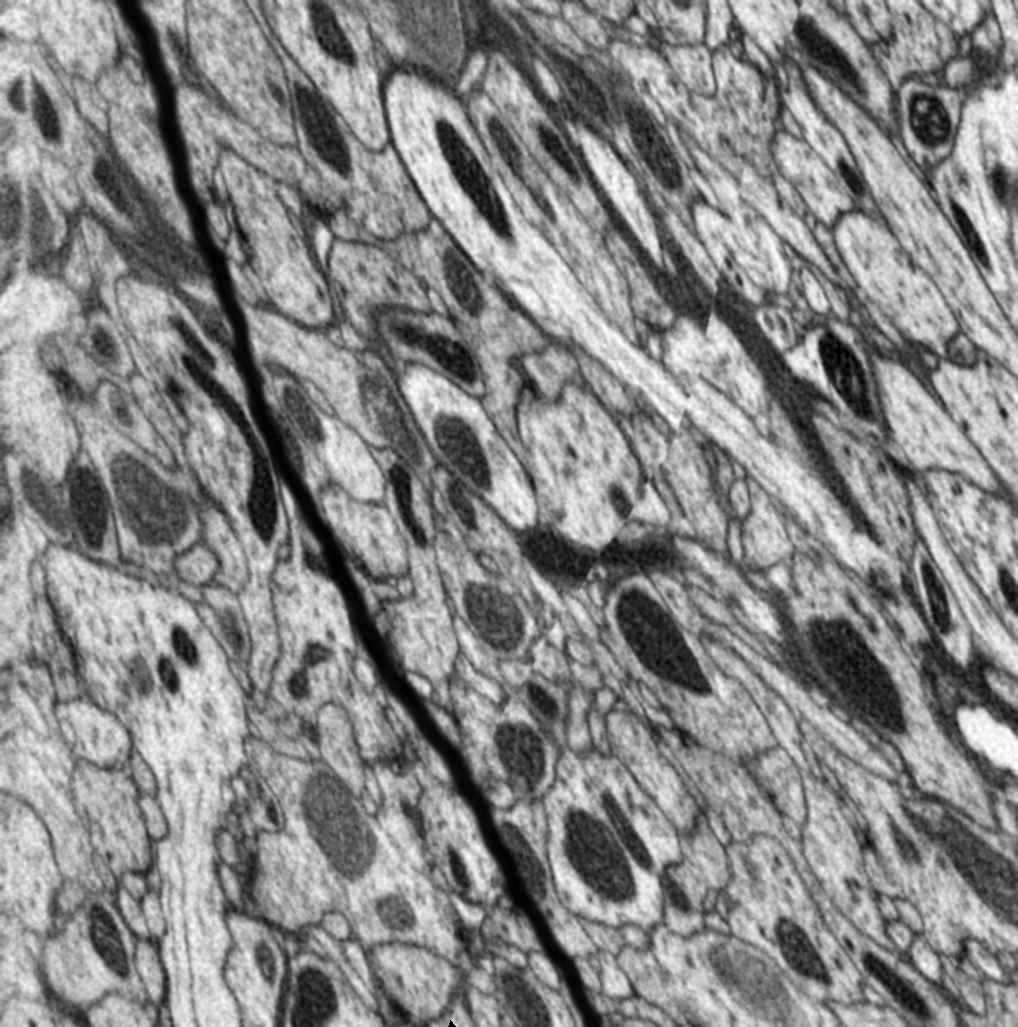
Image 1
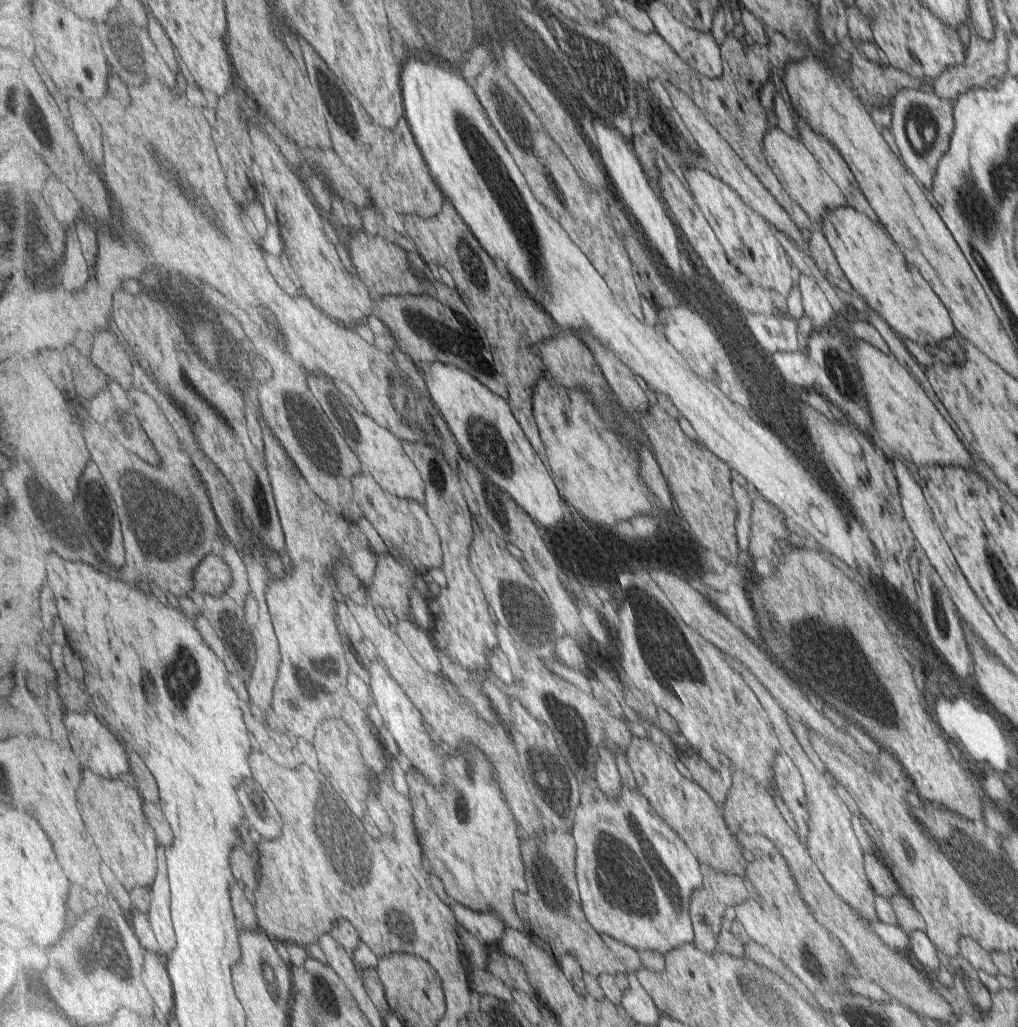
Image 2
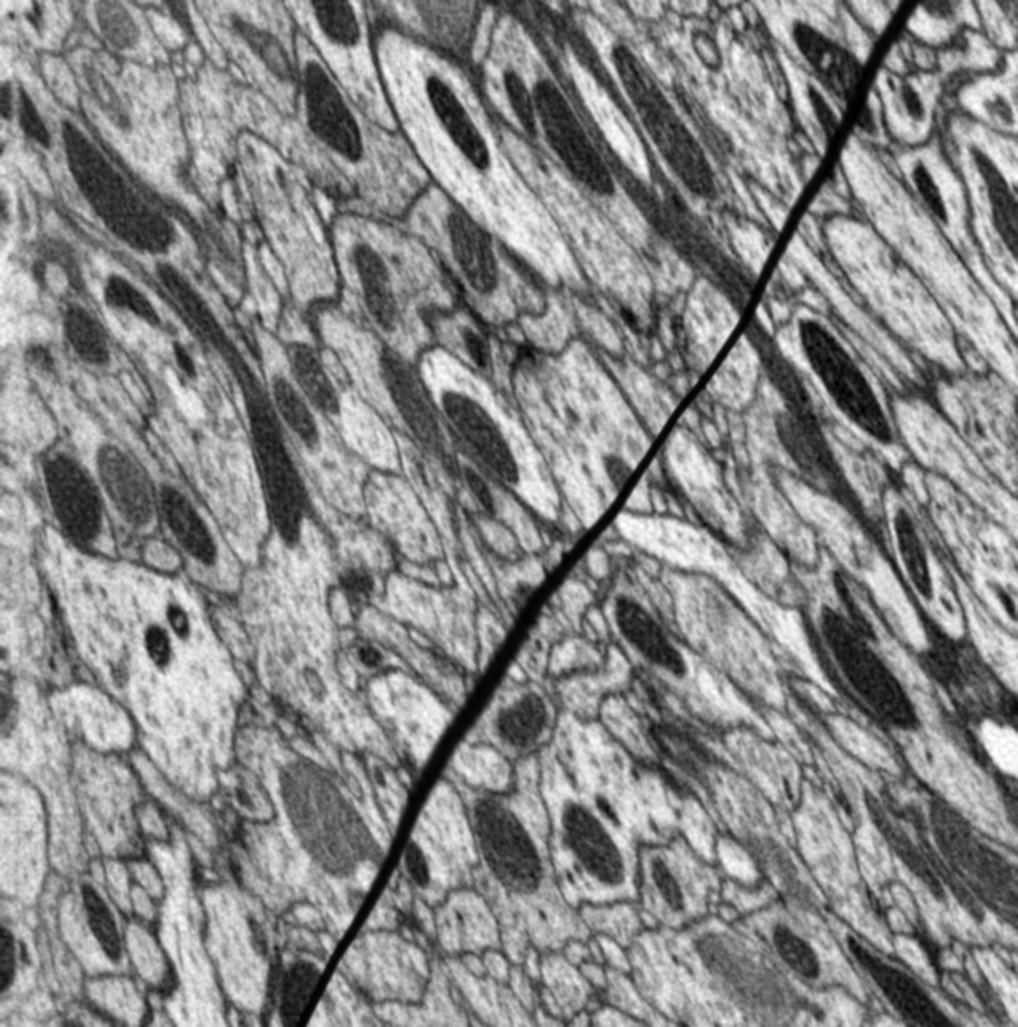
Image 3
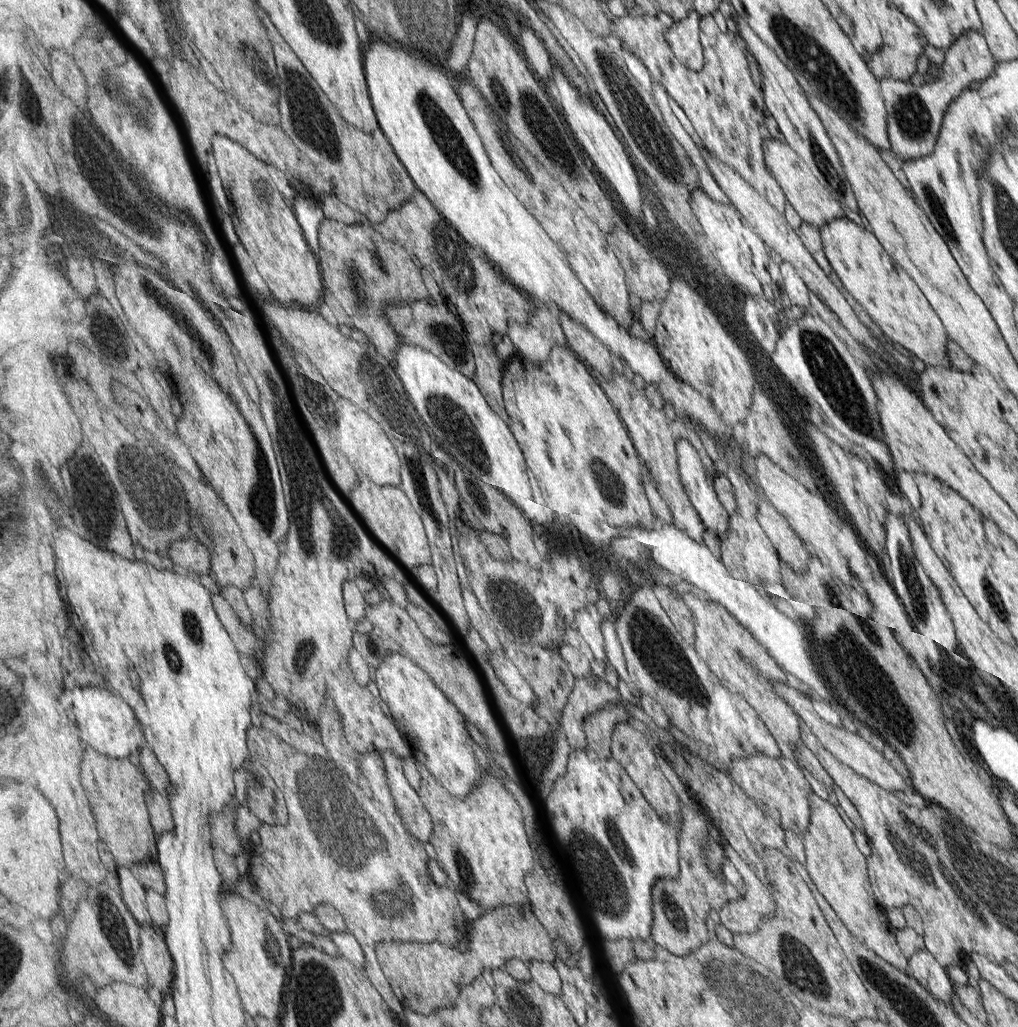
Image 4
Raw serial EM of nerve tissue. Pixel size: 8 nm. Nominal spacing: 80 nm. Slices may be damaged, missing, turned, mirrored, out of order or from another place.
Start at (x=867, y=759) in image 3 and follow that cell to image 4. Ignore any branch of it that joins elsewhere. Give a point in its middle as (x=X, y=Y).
(x=849, y=748)

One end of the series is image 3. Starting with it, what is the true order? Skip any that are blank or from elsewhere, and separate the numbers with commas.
3, 4, 1, 2

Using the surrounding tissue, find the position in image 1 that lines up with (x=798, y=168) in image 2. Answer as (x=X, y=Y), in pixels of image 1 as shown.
(x=806, y=170)

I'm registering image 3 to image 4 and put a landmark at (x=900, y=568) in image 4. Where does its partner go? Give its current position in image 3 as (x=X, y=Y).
(x=911, y=567)

